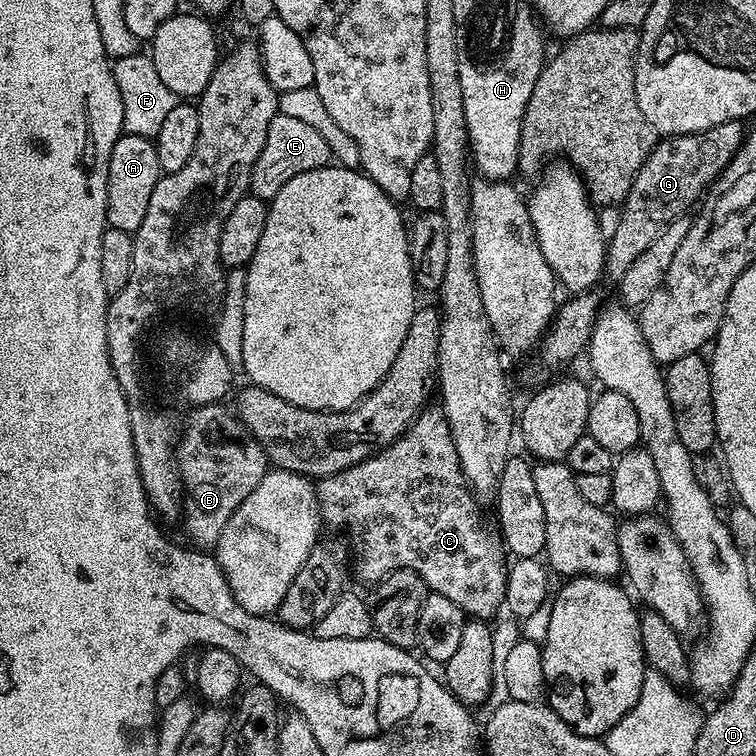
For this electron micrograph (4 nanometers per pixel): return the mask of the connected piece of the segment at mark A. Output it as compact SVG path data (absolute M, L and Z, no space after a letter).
M122 134L118 142L114 142L114 150L110 150L108 163L106 182L108 227L136 233L142 226L142 218L146 218L146 210L150 207L150 194L154 194L154 186L161 175L155 143L146 137Z

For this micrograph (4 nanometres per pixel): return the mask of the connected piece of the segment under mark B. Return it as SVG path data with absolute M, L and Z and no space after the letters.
M219 402L193 407L176 446L176 469L180 472L182 489L182 525L188 535L187 543L196 550L215 549L234 510L250 498L254 486L258 486L270 470L262 445L248 433L239 415L226 405Z

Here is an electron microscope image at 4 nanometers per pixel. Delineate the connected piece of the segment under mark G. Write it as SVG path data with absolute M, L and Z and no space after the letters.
M731 120L730 122L722 122L718 126L710 126L710 130L702 130L701 132L695 132L694 134L686 134L685 136L669 136L661 139L655 147L652 148L652 152L647 156L646 162L642 164L642 169L635 175L635 180L631 184L631 190L627 194L627 198L621 205L621 218L615 235L608 242L605 249L605 263L604 263L604 275L605 281L612 282L612 285L619 285L622 278L626 276L627 270L634 264L635 258L642 254L643 250L649 248L650 245L657 240L657 238L665 231L665 229L677 219L681 219L686 213L684 213L693 203L693 206L703 197L703 194L708 190L709 186L714 184L719 179L721 173L725 171L730 161L736 156L736 151L740 149L741 144L744 142L746 135L745 125L739 120Z

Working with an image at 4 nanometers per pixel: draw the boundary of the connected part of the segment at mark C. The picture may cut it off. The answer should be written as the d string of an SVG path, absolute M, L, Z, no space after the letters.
M425 407L389 448L383 448L338 474L323 477L315 485L318 515L327 527L329 524L348 532L352 539L350 568L355 579L357 576L362 583L375 586L394 570L414 570L429 592L450 598L454 606L464 611L465 617L488 622L497 615L495 612L499 608L505 607L509 571L509 565L504 564L506 549L499 535L484 525L480 517L481 505L472 495L458 462L448 420L439 407L432 407Z

